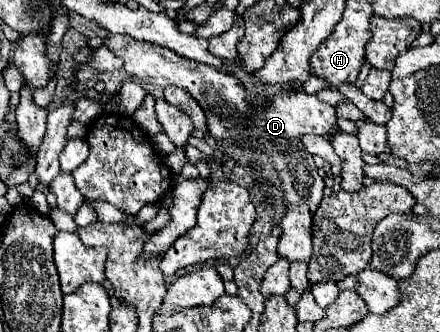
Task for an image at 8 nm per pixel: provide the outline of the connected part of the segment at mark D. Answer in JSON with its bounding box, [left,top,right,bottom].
[104,34,338,262]

